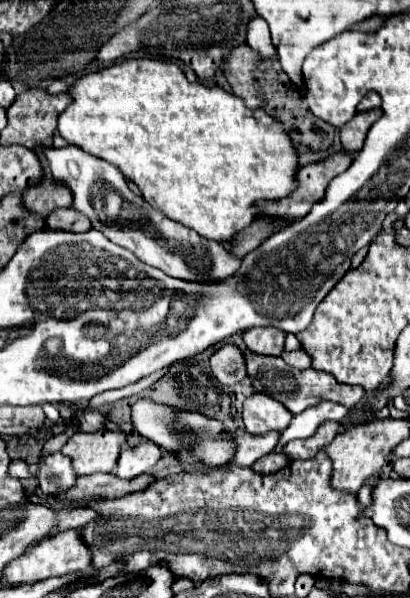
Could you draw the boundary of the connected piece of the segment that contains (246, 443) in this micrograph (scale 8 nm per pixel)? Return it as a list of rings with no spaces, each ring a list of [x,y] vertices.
[[[269,432],[269,434],[235,434],[233,442],[237,442],[237,450],[235,450],[235,458],[233,462],[225,464],[225,466],[253,466],[253,462],[265,454],[269,454],[273,450],[273,446],[277,446],[279,442],[279,432]]]

